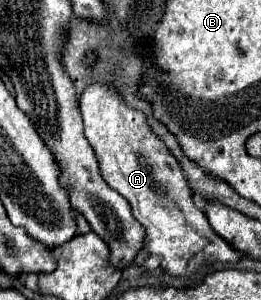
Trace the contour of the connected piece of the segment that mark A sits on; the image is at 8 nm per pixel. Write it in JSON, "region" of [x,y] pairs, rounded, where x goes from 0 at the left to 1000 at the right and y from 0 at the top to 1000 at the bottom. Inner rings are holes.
{"region":[[[356,277],[310,317],[310,383],[326,457],[364,497],[395,597],[494,670],[510,723],[563,763],[556,830],[625,863],[617,897],[655,917],[732,923],[770,883],[824,870],[877,877],[939,857],[808,763],[778,697],[739,663],[678,530],[579,443],[540,370],[487,357],[441,297]]]}

